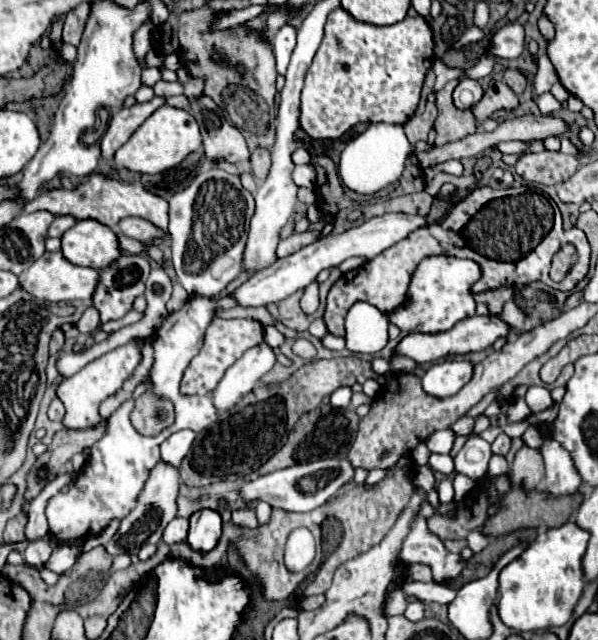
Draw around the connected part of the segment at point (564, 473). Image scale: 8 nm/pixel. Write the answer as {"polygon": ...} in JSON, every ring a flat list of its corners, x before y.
{"polygon":[[549,436,545,438,541,452,545,460,545,480,541,488,551,496,577,492,581,486,581,476,573,464,573,456,569,456,557,440,549,440]]}

